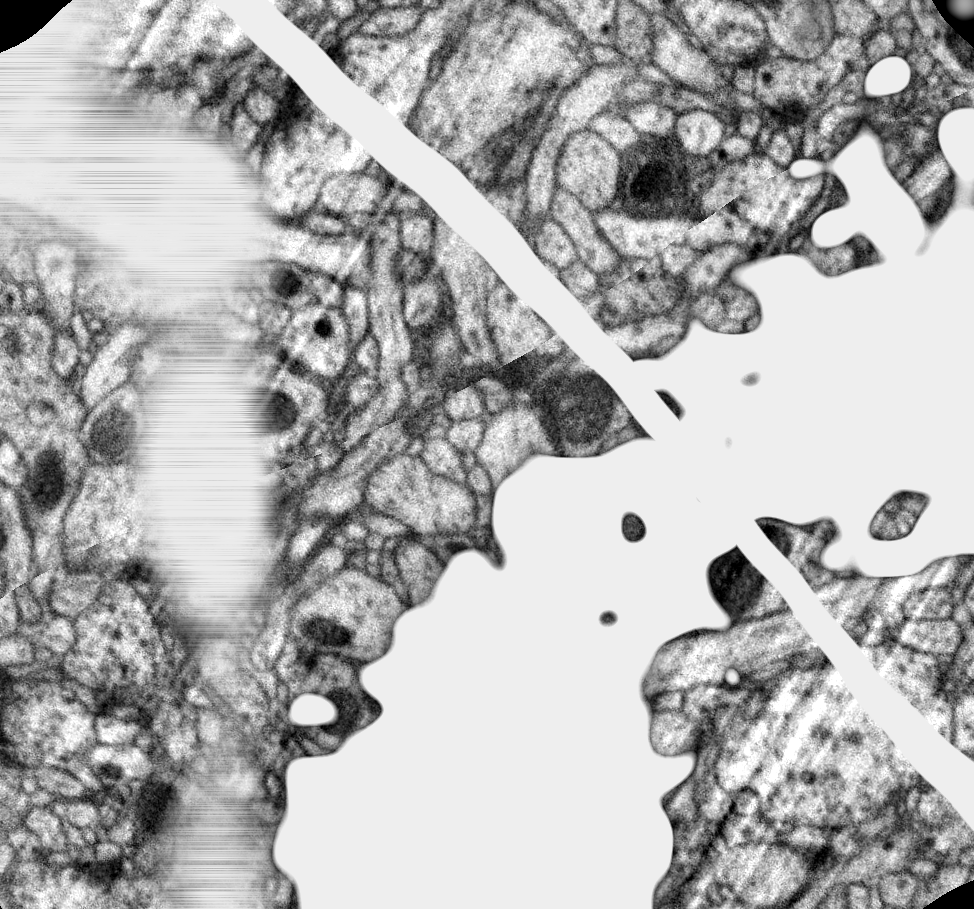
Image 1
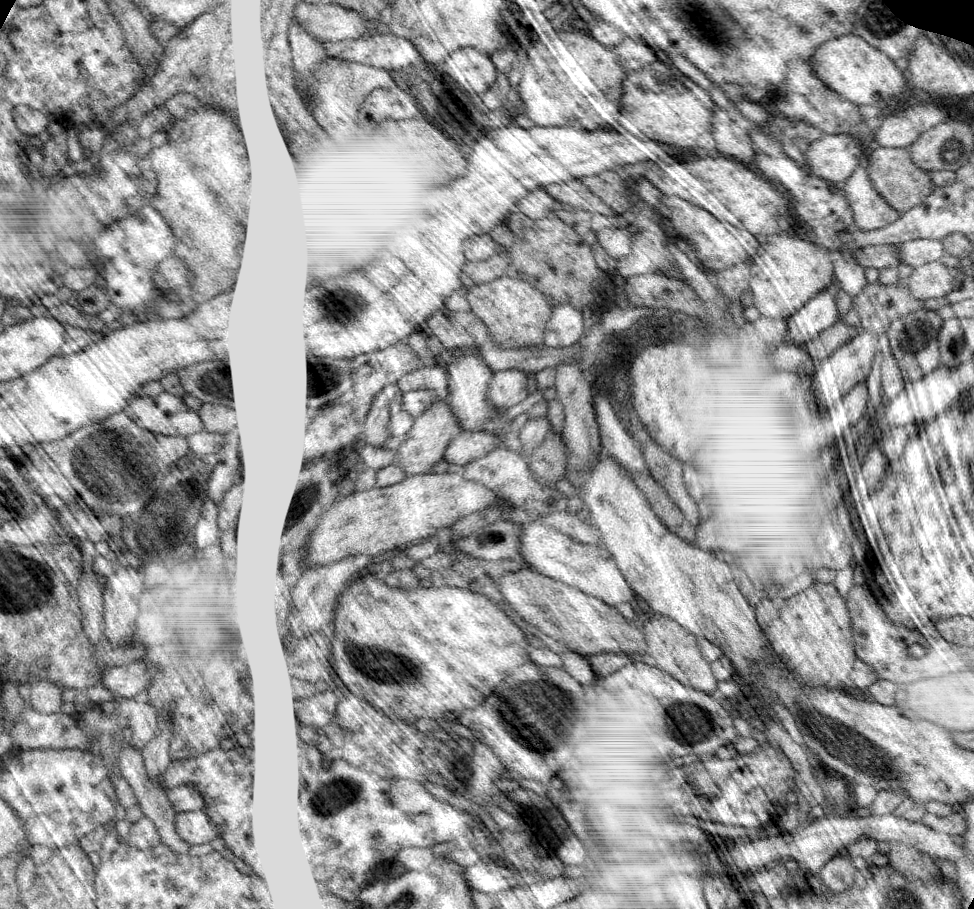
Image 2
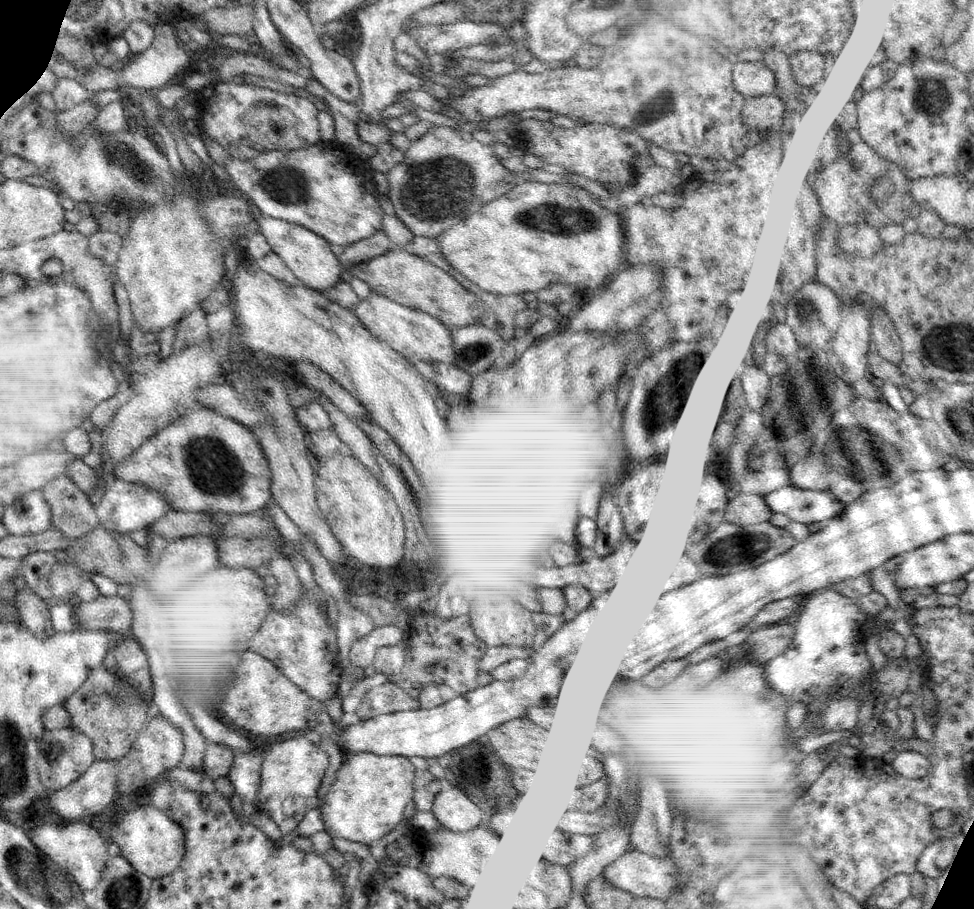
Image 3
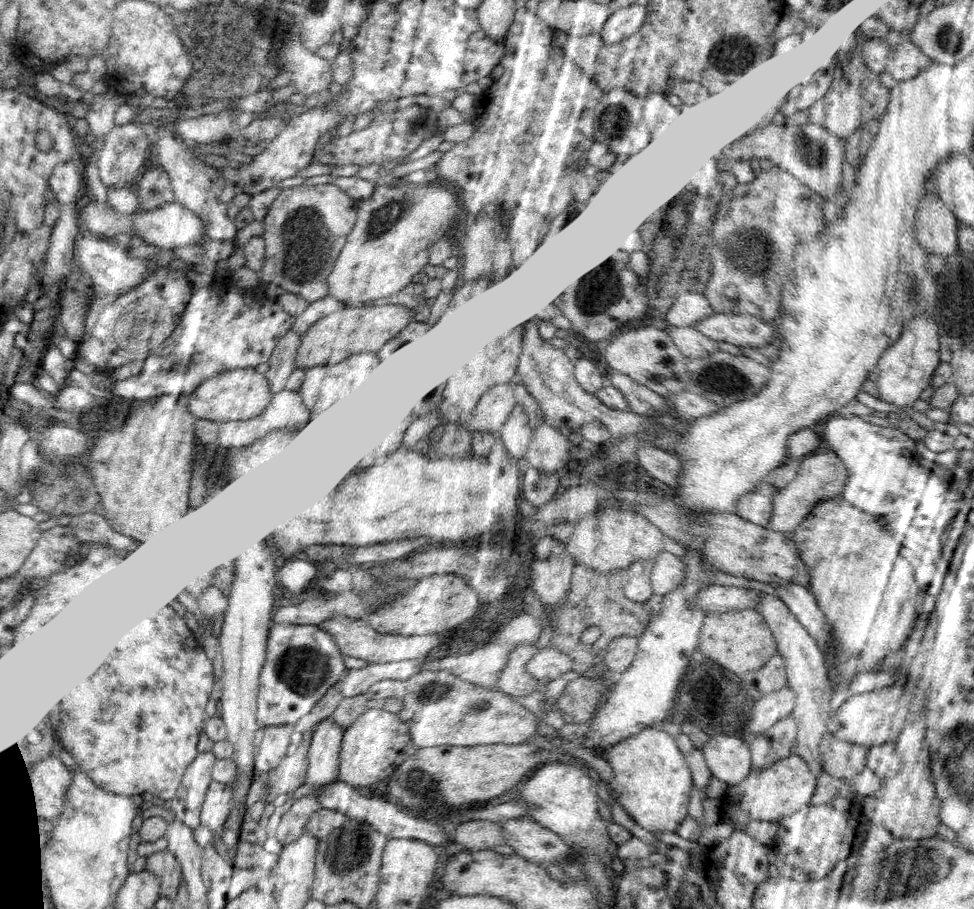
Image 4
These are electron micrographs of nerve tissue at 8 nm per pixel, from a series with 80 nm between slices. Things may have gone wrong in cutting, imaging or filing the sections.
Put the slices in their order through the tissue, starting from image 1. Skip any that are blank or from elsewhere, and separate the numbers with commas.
1, 4, 3, 2

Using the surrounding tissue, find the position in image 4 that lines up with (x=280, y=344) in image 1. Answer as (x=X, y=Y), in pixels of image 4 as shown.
(x=658, y=333)

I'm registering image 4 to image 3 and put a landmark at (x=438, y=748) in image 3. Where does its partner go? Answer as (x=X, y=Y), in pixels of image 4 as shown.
(x=669, y=703)

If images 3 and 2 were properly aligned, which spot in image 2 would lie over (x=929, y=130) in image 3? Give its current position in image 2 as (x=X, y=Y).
(x=47, y=786)

